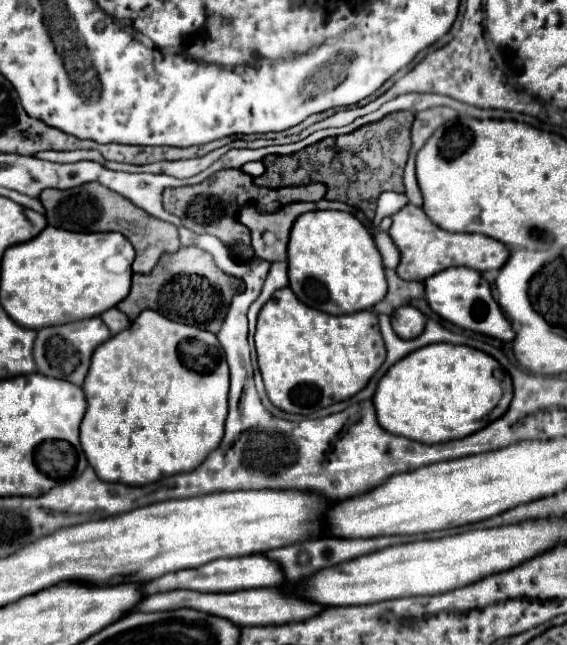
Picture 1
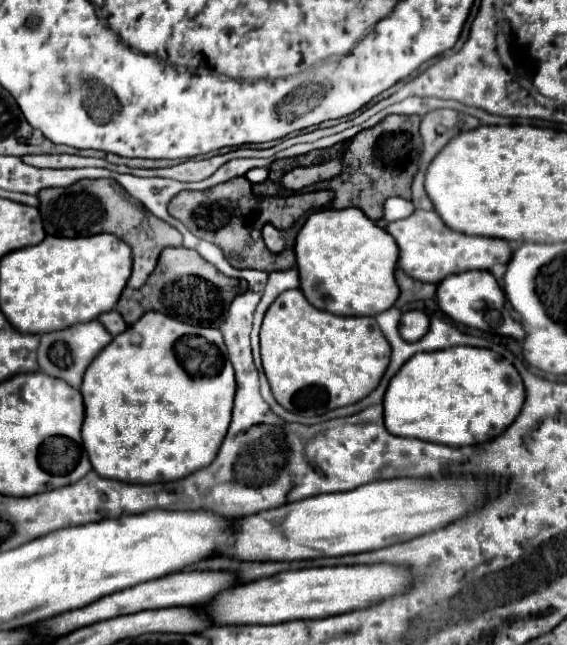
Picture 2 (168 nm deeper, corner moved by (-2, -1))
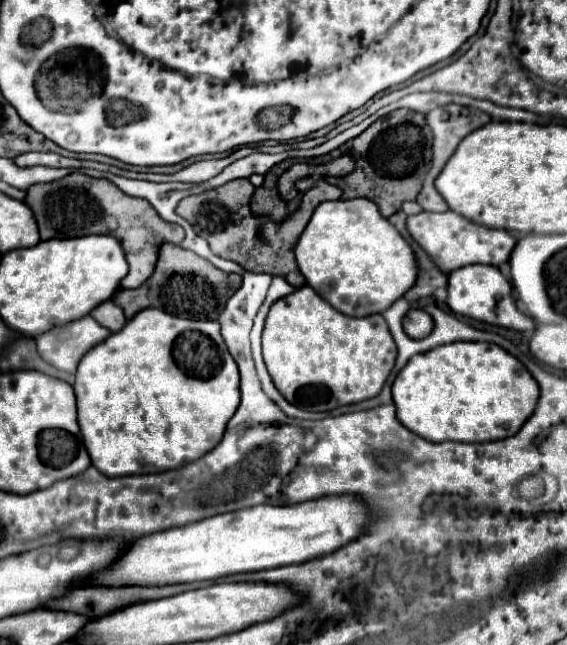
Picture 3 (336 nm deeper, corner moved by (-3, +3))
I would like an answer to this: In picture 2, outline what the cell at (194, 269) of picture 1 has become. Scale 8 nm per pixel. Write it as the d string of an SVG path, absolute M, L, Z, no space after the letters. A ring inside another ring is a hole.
M166 247L158 259L154 273L140 289L126 287L116 303L116 311L128 325L140 319L146 311L160 311L184 323L220 327L226 319L226 311L236 297L236 279L222 275L214 265L204 261L196 251L186 247Z

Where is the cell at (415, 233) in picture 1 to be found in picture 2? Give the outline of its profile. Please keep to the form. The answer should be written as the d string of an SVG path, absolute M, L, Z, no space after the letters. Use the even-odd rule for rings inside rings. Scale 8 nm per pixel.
M414 211L414 215L406 219L392 221L386 231L396 239L400 247L398 267L402 267L410 277L426 283L440 283L448 275L464 273L470 269L490 269L496 261L508 263L510 259L506 241L456 233L434 211Z

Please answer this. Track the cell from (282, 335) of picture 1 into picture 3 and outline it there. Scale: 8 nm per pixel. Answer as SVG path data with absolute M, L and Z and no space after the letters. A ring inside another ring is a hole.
M301 285L301 287L297 287L291 295L287 295L287 297L283 297L283 299L279 299L277 303L273 303L271 309L269 309L267 321L265 321L265 329L263 329L263 359L265 359L267 371L269 371L269 375L271 375L273 383L275 383L275 387L277 387L277 391L279 391L291 405L295 405L295 407L299 407L299 409L305 409L305 411L331 411L331 409L335 409L335 403L337 403L337 405L351 405L351 403L359 403L359 401L365 401L365 399L375 397L375 395L381 391L383 383L387 381L387 377L389 377L389 373L391 373L391 369L393 369L393 365L395 365L395 357L397 357L395 341L393 341L393 337L391 337L391 333L389 333L389 329L387 329L387 325L385 325L385 319L383 319L381 315L369 315L369 317L361 317L361 319L343 315L343 313L339 313L337 309L333 309L327 301L323 301L309 285Z

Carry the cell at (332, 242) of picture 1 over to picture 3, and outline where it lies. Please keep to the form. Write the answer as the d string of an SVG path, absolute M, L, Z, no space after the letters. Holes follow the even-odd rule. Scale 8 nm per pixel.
M369 199L321 203L295 245L295 257L305 283L349 317L383 313L417 277L411 247Z

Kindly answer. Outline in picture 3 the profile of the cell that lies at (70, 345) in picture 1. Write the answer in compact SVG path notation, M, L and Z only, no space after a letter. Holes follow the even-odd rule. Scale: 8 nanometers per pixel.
M91 315L65 327L55 327L35 339L41 359L59 371L75 373L81 357L109 335L109 329L97 325Z

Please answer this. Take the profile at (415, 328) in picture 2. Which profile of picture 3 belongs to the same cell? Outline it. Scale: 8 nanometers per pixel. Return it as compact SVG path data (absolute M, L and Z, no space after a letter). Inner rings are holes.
M409 309L409 313L403 319L403 329L409 333L411 339L423 339L433 329L433 319L423 309Z

